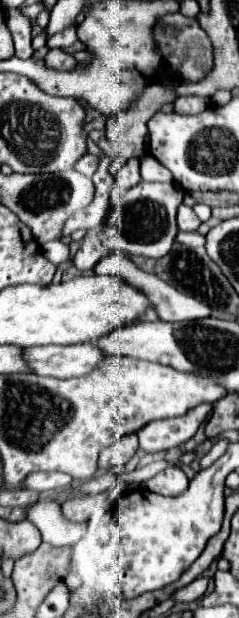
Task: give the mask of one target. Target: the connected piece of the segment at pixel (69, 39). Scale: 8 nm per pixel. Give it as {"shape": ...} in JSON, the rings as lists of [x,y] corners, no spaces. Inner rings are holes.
{"shape":[[[70,26],[68,30],[62,30],[58,34],[54,34],[48,40],[48,48],[62,48],[68,50],[70,46],[74,46],[78,42],[78,34],[76,34],[76,26]]]}

